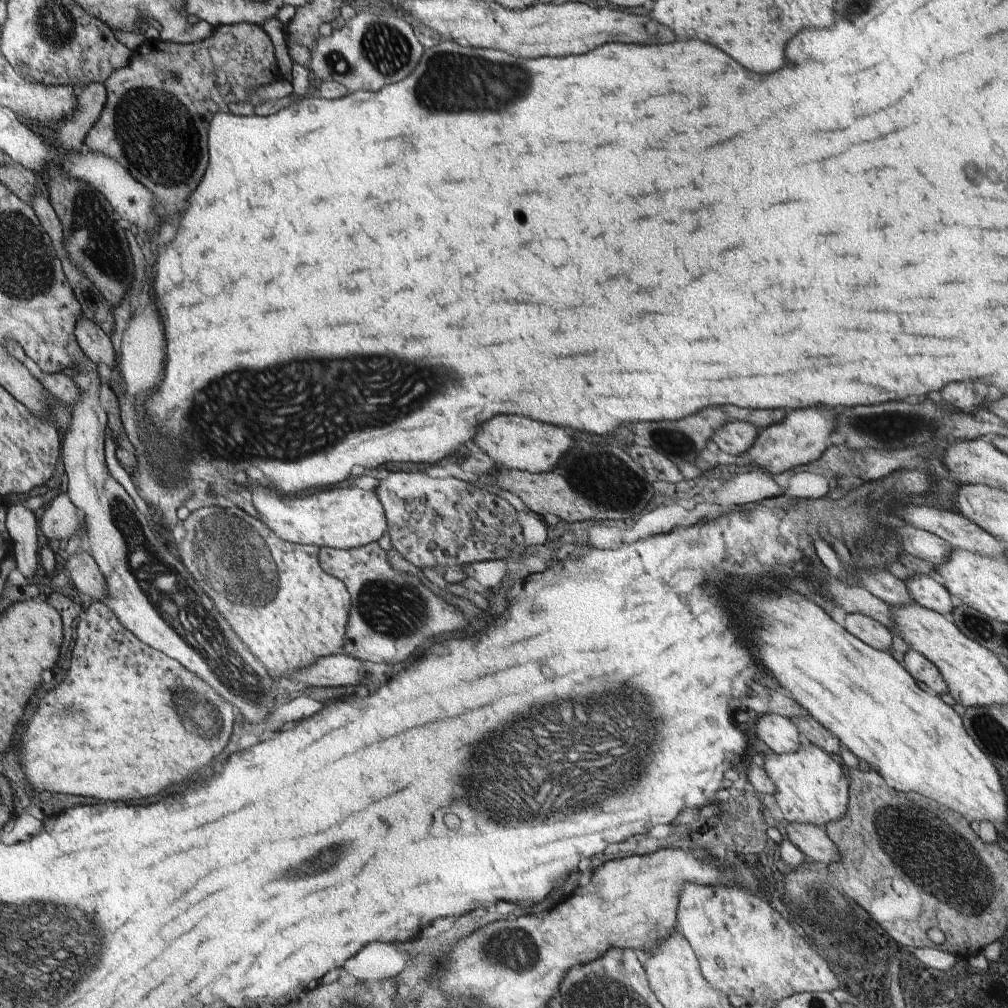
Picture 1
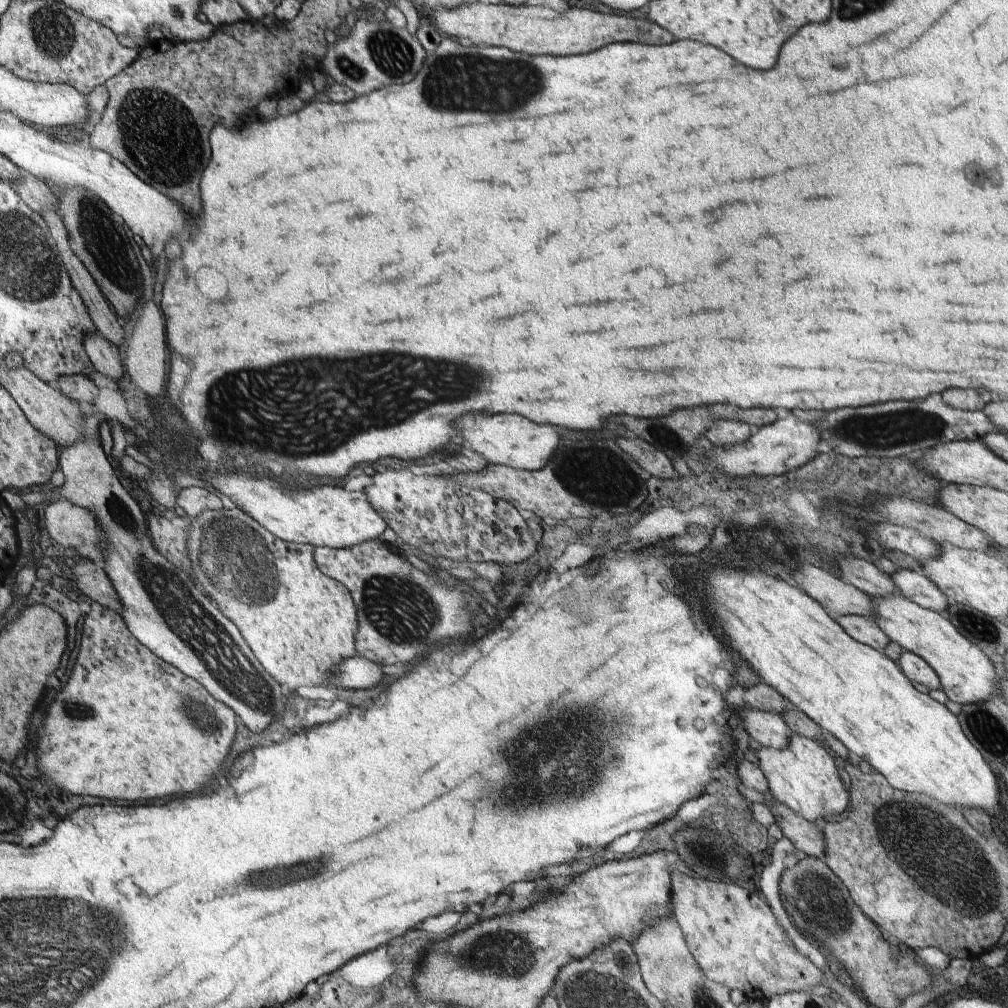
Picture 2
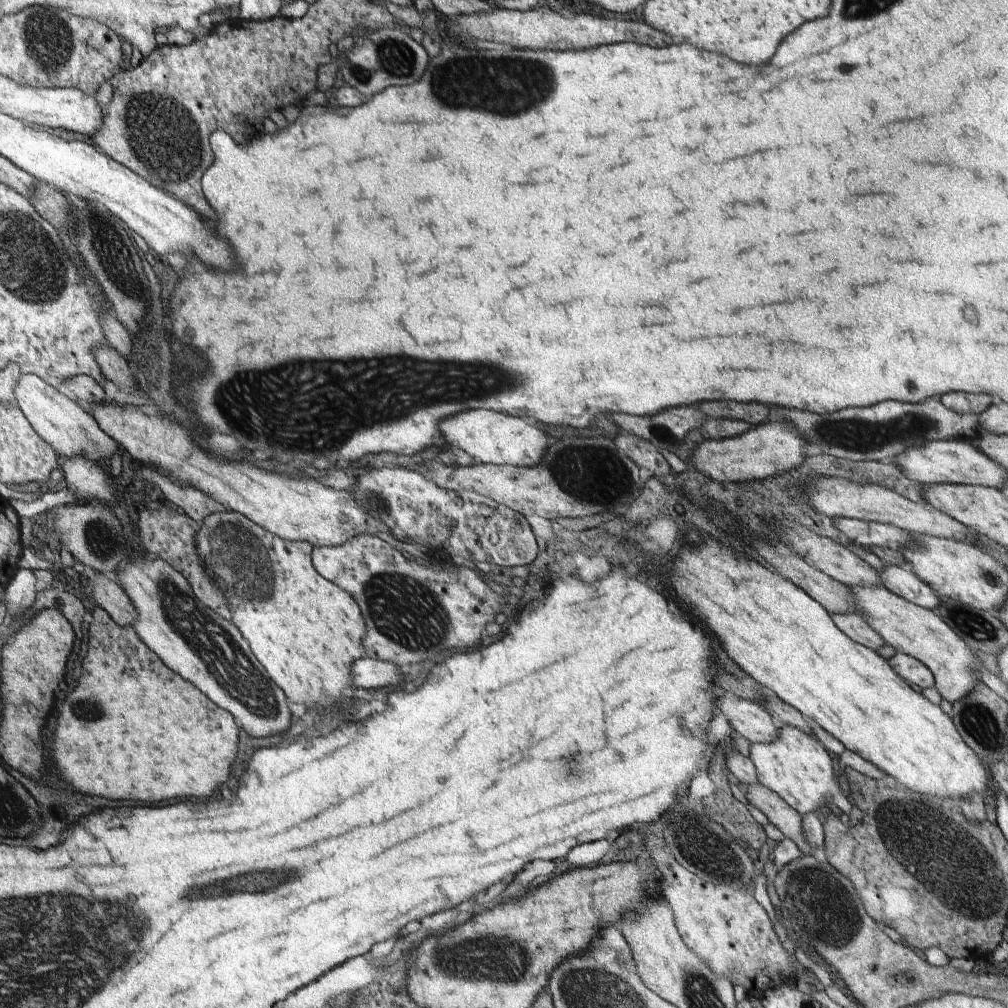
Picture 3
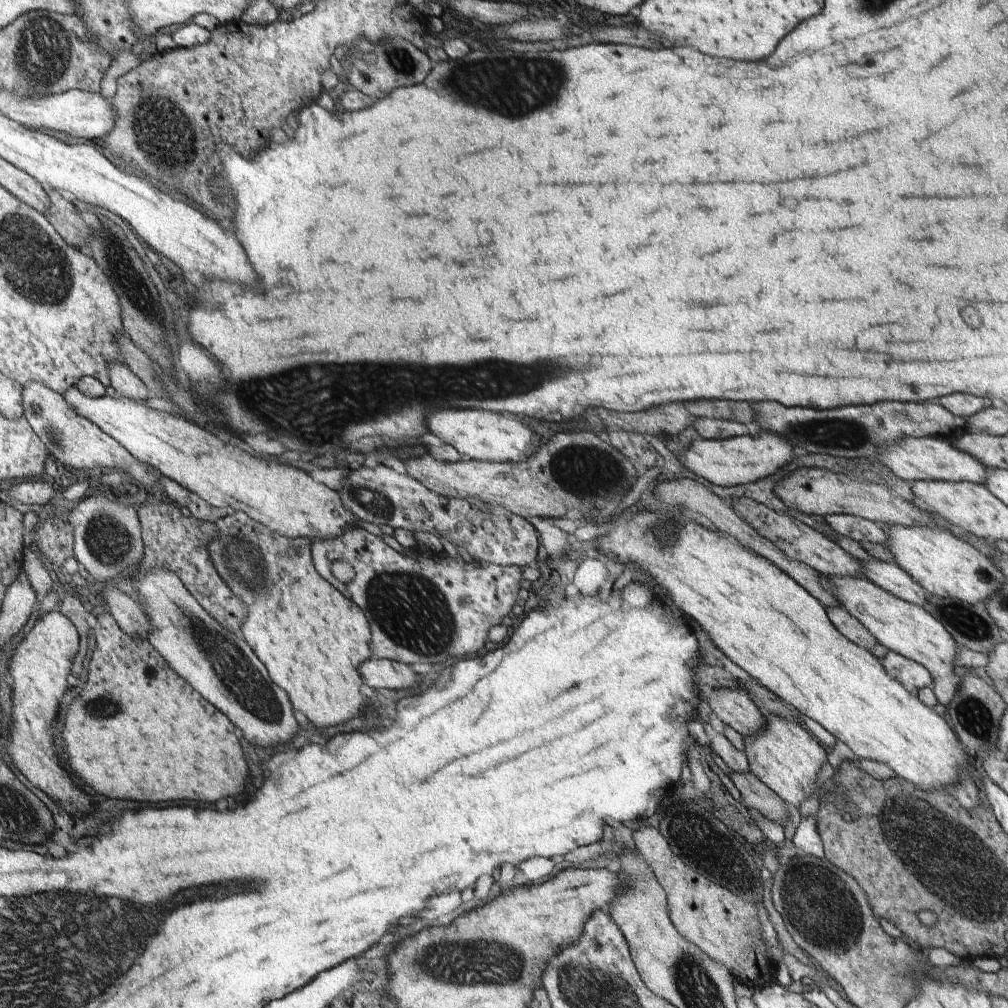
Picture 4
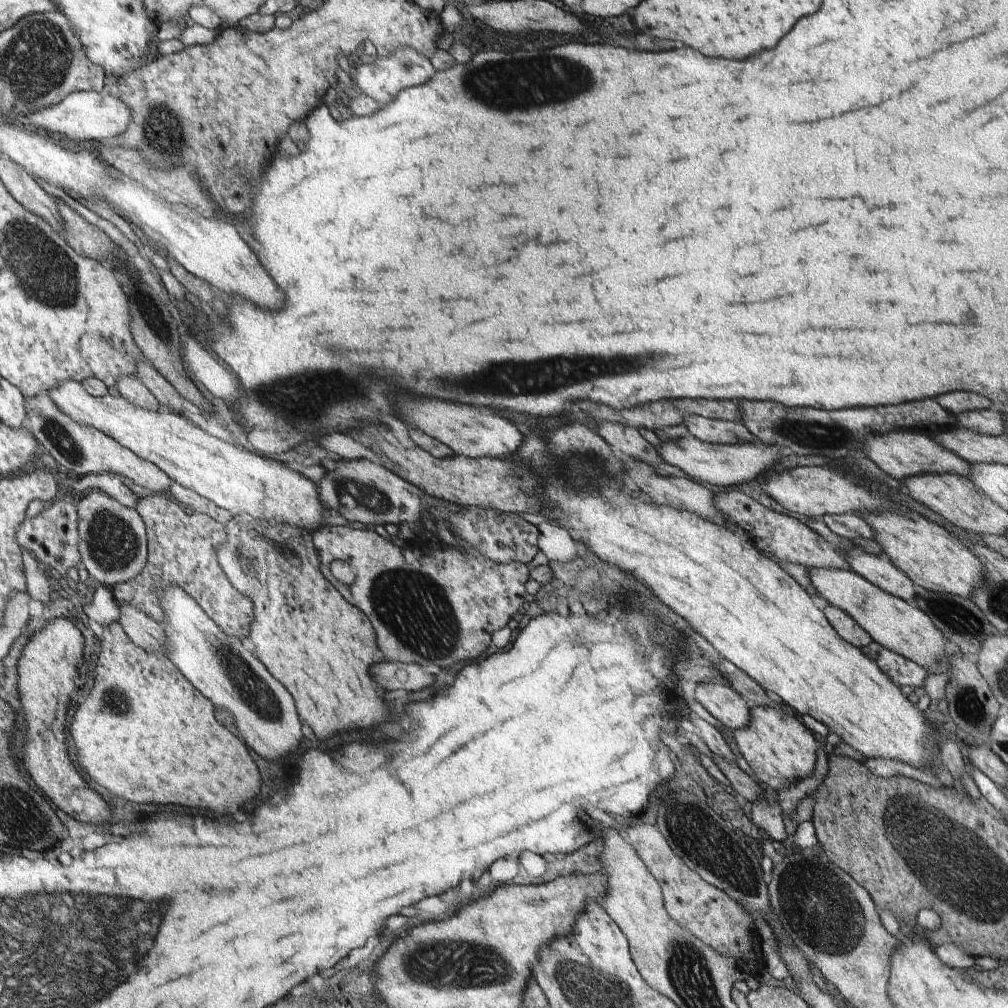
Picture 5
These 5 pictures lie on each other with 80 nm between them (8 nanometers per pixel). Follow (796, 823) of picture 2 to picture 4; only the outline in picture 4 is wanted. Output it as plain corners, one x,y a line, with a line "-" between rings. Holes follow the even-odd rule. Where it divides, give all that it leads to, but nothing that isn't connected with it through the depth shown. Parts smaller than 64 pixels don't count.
730,770
729,777
741,794
740,802
746,809
756,809
766,818
784,826
788,819
786,802
751,771
739,773

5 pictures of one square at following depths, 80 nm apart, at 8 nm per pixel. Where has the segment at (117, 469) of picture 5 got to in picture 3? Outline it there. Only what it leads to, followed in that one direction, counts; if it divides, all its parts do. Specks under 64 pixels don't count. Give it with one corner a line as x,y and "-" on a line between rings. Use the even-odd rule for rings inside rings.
20,374
14,386
14,398
36,434
46,440
56,450
56,454
60,454
61,459
82,456
98,463
118,452
120,445
100,428
90,413
82,410
75,398
47,384
36,374

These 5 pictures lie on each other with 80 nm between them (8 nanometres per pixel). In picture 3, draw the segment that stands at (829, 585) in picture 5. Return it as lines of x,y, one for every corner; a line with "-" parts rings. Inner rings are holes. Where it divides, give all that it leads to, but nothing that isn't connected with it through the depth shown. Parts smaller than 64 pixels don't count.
850,586
850,594
856,604
856,613
884,638
885,644
920,660
932,672
935,687
943,700
958,702
966,698
976,688
976,684
982,682
978,674
984,666
978,660
976,651
967,646
933,610
913,604
883,586

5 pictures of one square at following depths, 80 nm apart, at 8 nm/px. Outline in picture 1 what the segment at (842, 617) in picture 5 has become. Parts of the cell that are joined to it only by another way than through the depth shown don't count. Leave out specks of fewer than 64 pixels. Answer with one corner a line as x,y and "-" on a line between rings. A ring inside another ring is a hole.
848,613
844,618
844,629
875,650
891,650
894,634
871,617
861,613

